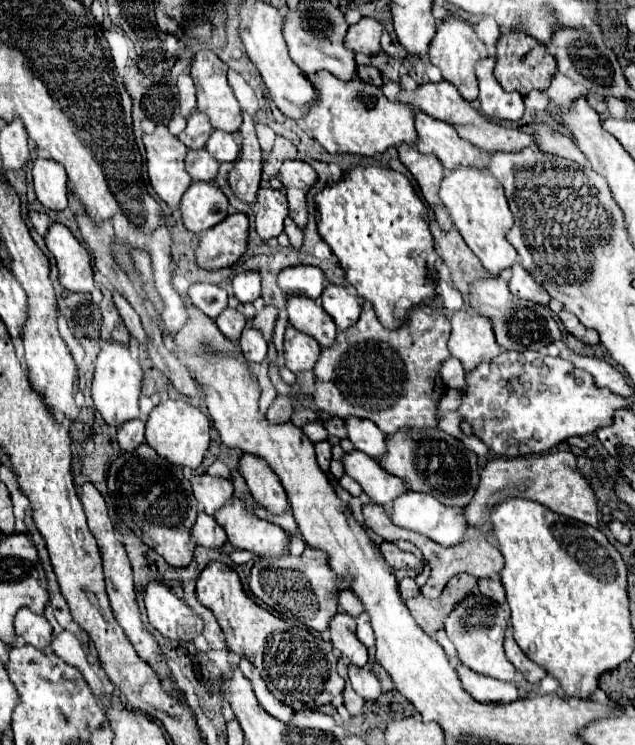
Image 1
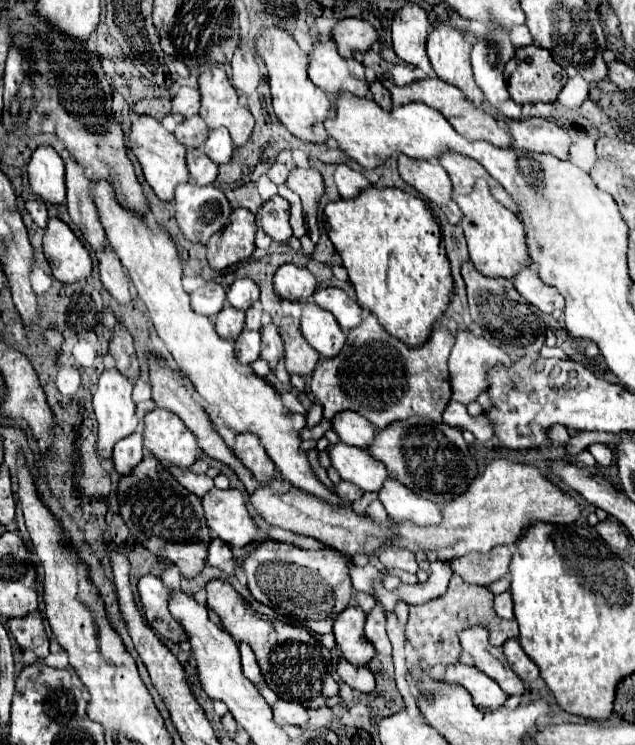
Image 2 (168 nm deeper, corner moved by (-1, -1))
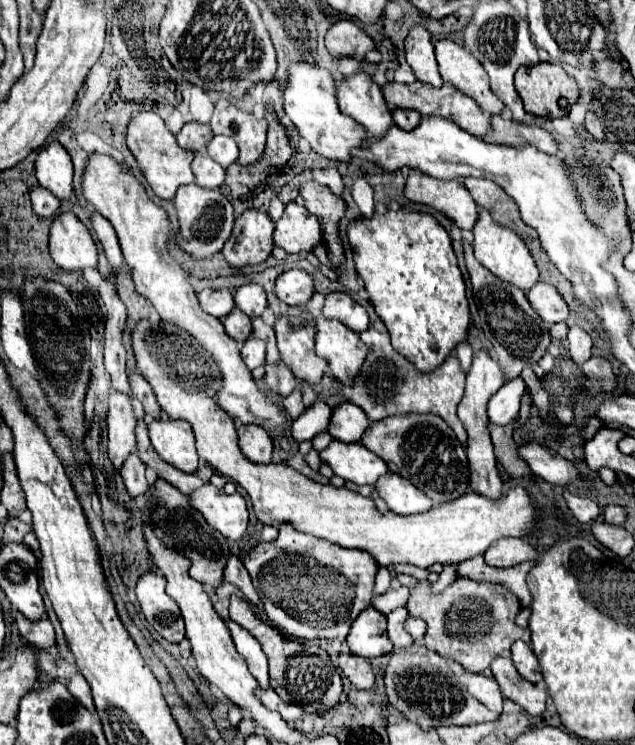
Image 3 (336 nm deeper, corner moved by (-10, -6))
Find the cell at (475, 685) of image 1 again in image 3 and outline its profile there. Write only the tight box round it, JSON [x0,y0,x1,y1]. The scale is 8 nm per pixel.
[384,645,504,729]

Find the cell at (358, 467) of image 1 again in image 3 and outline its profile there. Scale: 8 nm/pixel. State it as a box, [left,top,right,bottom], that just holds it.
[320,441,388,487]

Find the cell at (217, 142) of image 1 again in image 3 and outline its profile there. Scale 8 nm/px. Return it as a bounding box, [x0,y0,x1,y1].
[206,135,238,169]

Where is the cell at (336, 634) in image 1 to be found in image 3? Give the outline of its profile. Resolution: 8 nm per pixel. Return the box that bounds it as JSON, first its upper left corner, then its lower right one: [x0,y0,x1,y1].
[346,607,392,659]

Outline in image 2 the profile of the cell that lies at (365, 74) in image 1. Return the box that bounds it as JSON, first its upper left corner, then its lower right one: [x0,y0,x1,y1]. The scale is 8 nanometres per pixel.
[371,82,393,110]

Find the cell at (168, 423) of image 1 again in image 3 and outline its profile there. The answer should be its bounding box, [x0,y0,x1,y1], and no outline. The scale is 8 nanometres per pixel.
[148,419,198,473]

